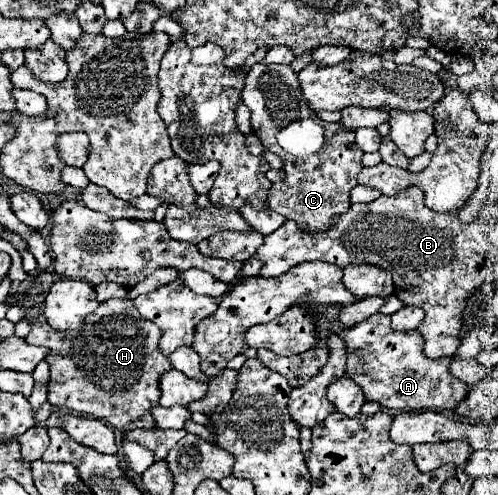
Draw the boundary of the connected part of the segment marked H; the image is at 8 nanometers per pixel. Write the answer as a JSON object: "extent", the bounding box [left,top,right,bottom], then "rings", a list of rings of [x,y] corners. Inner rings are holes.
{"extent":[25,299,171,433],"rings":[[[107,299],[103,301],[91,315],[83,319],[83,325],[69,331],[53,331],[45,315],[39,313],[31,321],[31,333],[25,337],[31,345],[43,345],[49,349],[45,361],[49,363],[51,379],[47,383],[49,389],[49,403],[55,407],[63,407],[69,411],[77,411],[83,415],[91,415],[105,423],[111,423],[115,429],[129,433],[137,427],[153,427],[151,421],[151,407],[159,403],[159,375],[171,369],[169,359],[159,349],[161,329],[155,327],[153,321],[143,319],[131,299]]]}

